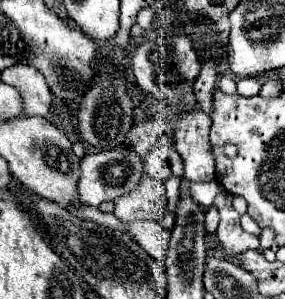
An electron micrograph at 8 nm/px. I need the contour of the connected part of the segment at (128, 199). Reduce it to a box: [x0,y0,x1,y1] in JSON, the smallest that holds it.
[114,175,166,223]

